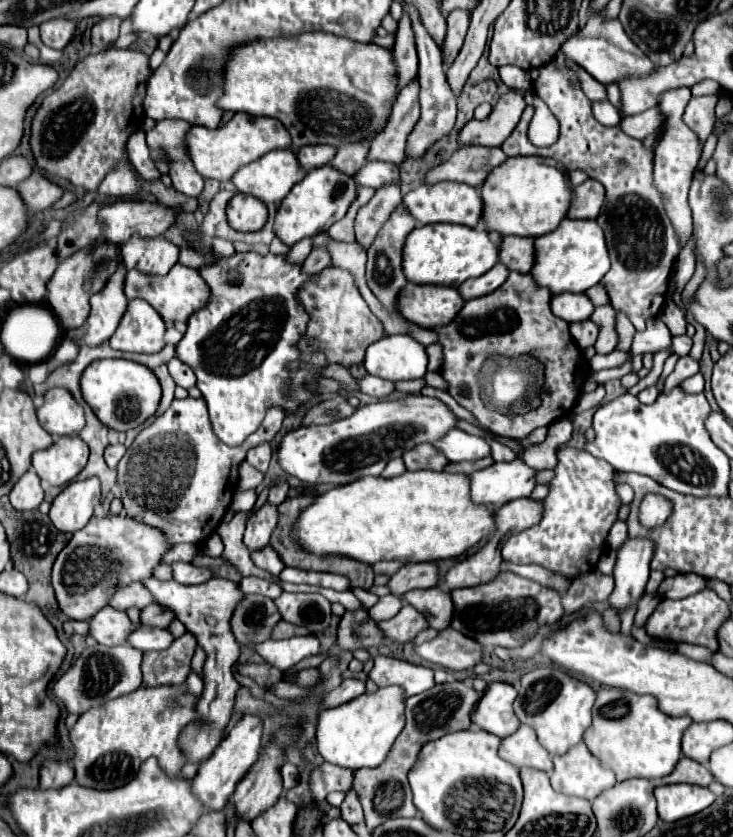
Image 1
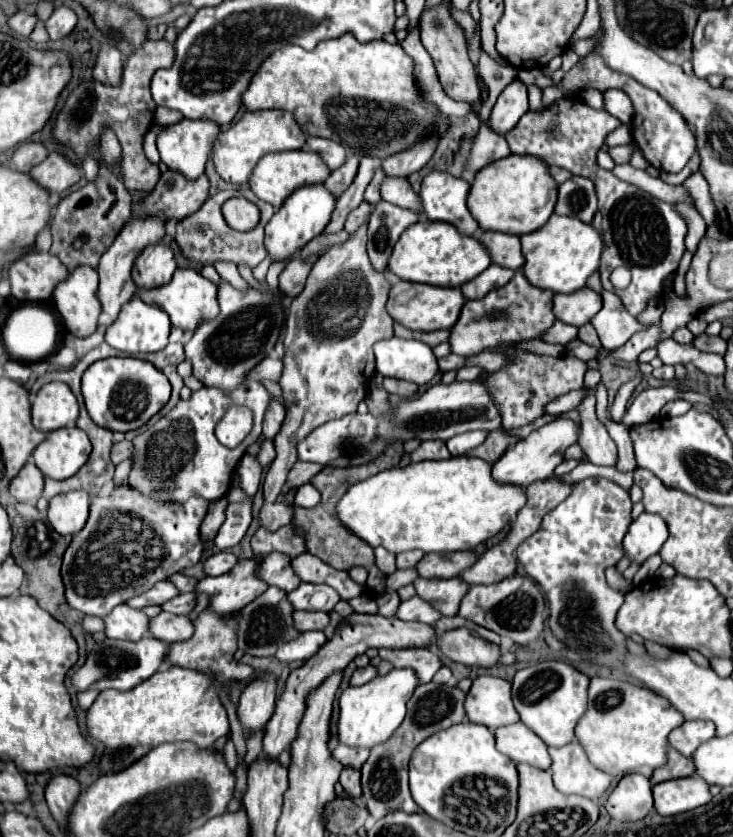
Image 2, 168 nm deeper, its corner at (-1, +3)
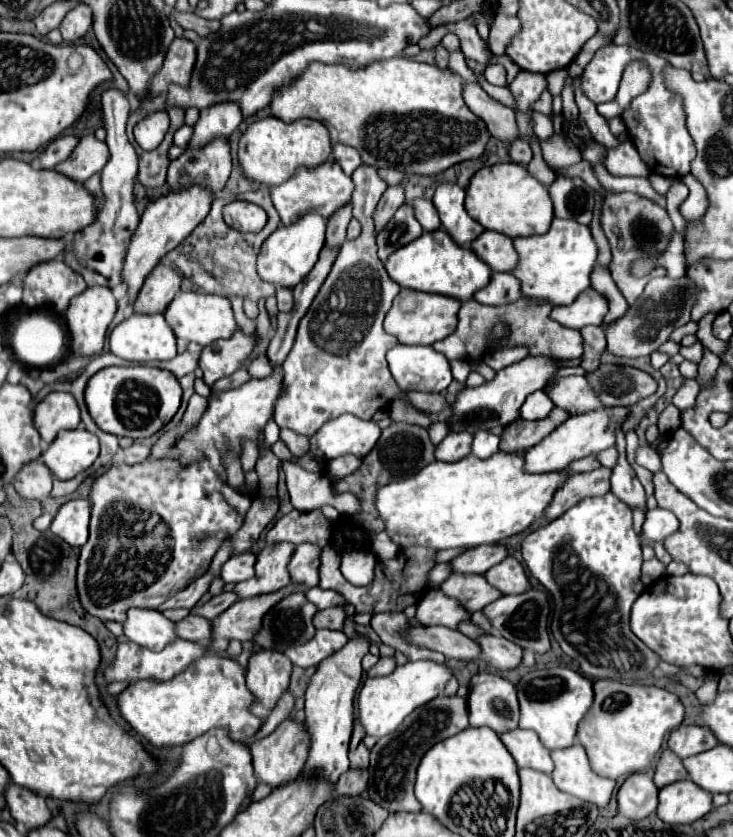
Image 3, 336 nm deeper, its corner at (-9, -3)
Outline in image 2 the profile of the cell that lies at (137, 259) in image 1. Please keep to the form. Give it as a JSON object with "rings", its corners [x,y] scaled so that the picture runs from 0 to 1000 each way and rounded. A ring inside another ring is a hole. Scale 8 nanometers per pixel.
{"rings":[[[220,290],[201,295],[184,312],[181,336],[187,345],[211,345],[228,341],[241,321],[236,300]]]}

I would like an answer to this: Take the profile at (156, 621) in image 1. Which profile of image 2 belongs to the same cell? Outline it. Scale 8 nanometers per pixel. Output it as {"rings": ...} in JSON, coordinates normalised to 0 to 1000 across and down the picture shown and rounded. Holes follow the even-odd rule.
{"rings":[[[247,708],[247,711],[236,713],[233,718],[222,720],[220,725],[222,725],[222,730],[239,732],[239,735],[258,735],[266,728],[266,720],[269,720],[266,708]]]}

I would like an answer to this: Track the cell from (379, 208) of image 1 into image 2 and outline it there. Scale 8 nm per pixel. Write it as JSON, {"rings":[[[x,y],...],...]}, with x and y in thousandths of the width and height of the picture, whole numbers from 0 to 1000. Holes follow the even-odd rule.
{"rings":[[[495,240],[487,250],[482,250],[482,252],[476,254],[473,264],[471,264],[471,276],[473,276],[473,278],[482,278],[492,266],[498,266],[501,259],[503,259],[503,254],[506,254],[506,250],[509,250],[509,245],[503,245],[501,240]]]}

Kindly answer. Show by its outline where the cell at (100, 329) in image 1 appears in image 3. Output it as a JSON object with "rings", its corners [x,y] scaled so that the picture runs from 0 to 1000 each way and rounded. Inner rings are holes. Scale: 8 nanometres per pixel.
{"rings":[[[266,221],[261,226],[250,226],[250,231],[231,231],[201,245],[198,254],[192,257],[192,266],[176,288],[171,314],[165,321],[165,336],[173,338],[176,343],[173,345],[176,362],[184,360],[195,336],[209,324],[209,319],[217,314],[217,309],[228,305],[231,300],[236,300],[282,259],[288,240],[291,240],[291,233],[282,226]]]}

